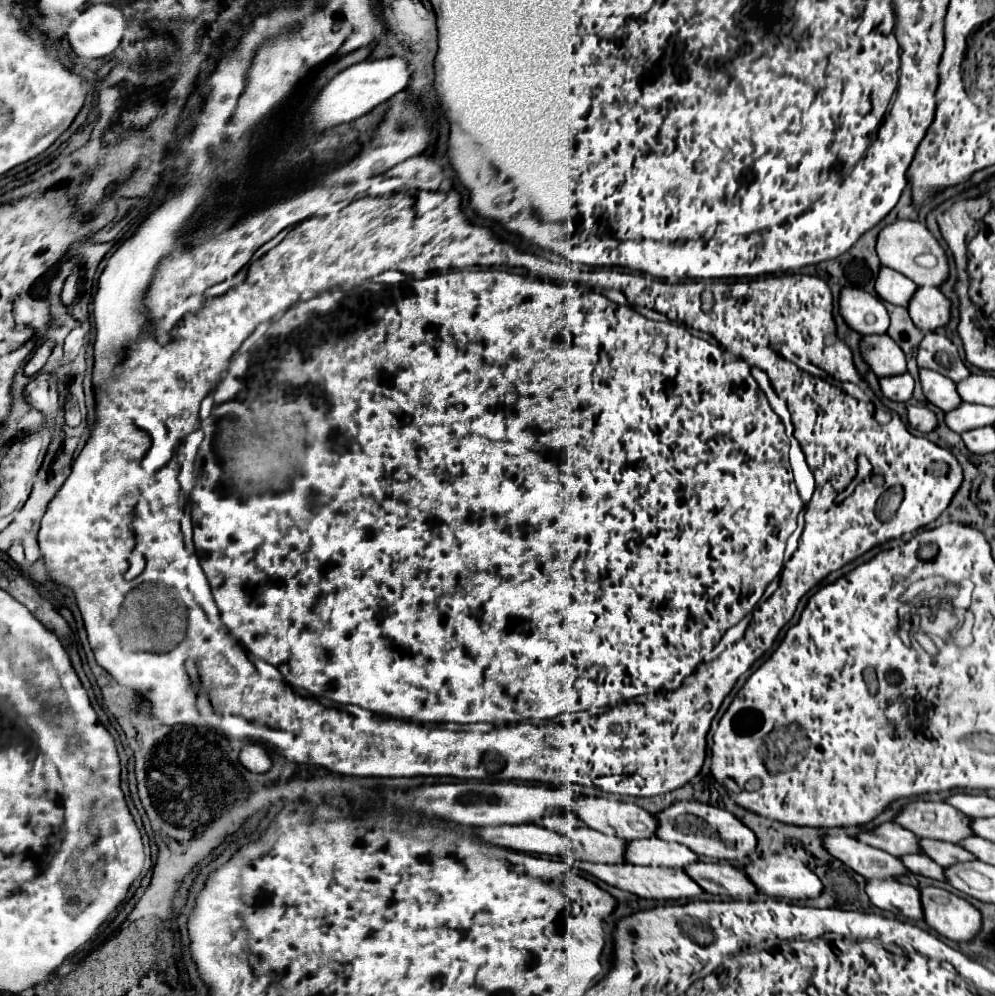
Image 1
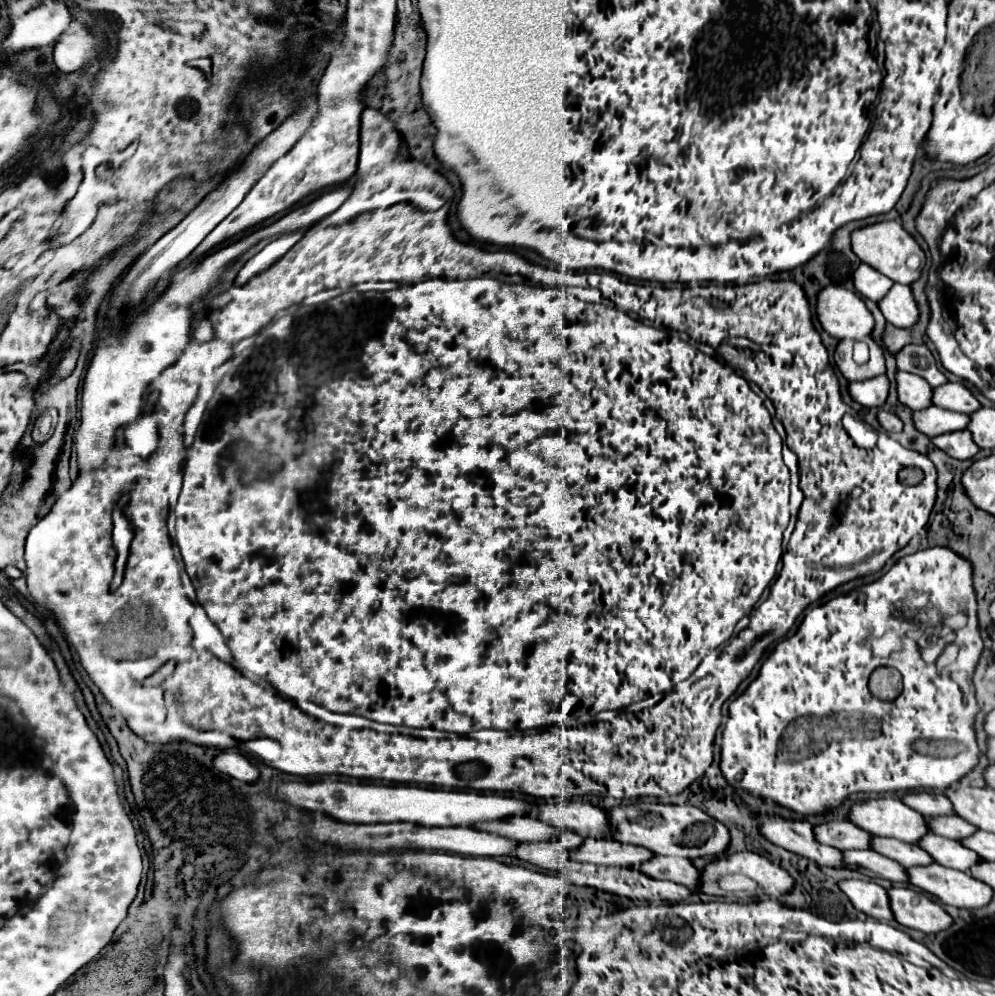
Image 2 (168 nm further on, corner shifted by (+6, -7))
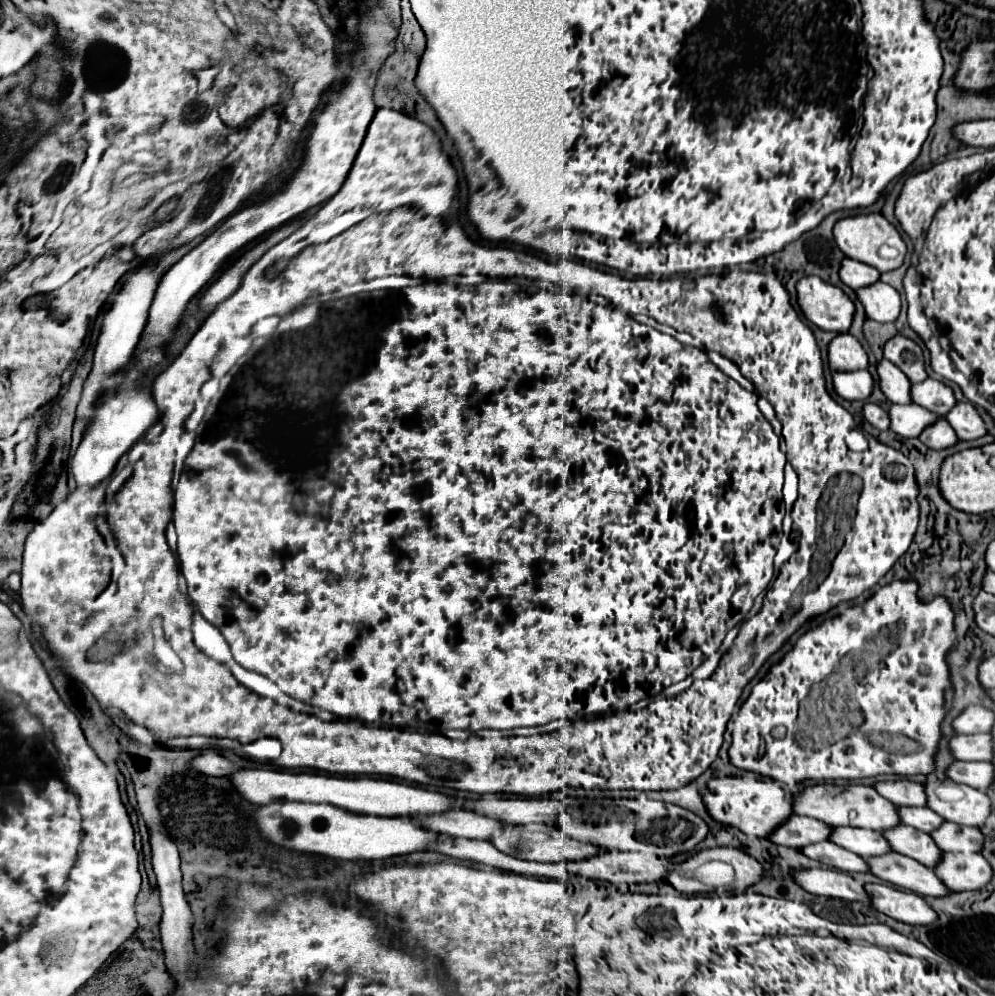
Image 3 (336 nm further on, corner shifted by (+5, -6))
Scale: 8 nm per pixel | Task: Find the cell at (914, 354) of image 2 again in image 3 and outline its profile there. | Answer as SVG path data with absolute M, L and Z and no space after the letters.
M897 334L897 336L893 336L893 338L885 344L883 354L885 354L885 358L891 360L897 368L901 368L913 384L923 382L923 380L929 378L927 372L925 372L923 348L921 348L917 342L909 340L909 338L901 336L901 334Z

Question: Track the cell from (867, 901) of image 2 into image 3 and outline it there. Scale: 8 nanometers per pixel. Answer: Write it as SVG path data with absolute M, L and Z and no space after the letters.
M811 868L811 870L799 870L793 876L797 884L811 894L853 900L853 902L871 902L865 886L845 872L835 872L829 868Z

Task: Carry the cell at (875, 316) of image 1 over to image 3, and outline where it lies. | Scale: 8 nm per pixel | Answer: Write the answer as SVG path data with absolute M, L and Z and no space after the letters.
M805 276L797 282L797 302L807 320L821 330L849 332L855 304L841 288L817 276Z

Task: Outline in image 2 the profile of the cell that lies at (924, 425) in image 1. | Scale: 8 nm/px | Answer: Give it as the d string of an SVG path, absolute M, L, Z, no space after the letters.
M880 409L878 411L878 423L882 425L882 429L884 431L902 431L902 421L894 415L894 413L888 413L888 411L884 411L884 409Z

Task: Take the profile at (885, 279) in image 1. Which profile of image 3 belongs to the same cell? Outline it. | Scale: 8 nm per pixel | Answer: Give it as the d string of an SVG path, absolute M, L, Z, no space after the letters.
M851 258L843 260L843 266L841 266L839 274L841 274L843 284L847 284L853 290L871 286L871 284L879 282L879 278L881 278L881 272L877 272L873 266L867 266L867 264L851 260Z

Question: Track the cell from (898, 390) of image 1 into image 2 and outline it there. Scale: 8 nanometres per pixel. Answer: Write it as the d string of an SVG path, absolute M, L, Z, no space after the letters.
M876 375L866 381L854 381L848 385L852 401L864 407L882 407L888 397L888 379L886 375Z

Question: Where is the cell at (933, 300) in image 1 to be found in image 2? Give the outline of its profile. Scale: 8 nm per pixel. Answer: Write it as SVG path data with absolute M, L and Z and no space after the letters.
M894 283L892 289L878 301L884 319L896 327L910 327L918 319L918 309L908 285Z

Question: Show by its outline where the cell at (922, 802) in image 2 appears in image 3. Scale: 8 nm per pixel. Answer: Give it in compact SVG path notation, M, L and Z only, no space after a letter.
M911 780L877 782L877 792L897 806L925 806L925 786Z

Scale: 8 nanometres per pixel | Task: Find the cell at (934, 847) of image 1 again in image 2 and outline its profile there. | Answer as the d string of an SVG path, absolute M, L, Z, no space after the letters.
M872 837L872 849L888 859L894 859L902 867L912 867L912 865L928 865L932 863L932 857L922 851L918 845L910 845L898 839L888 839L888 837Z

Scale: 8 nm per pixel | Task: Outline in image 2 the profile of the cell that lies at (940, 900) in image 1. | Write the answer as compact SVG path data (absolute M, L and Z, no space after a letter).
M892 887L888 889L890 909L896 921L904 927L922 931L922 933L938 933L952 925L952 917L932 901L926 893L910 889L910 887Z

